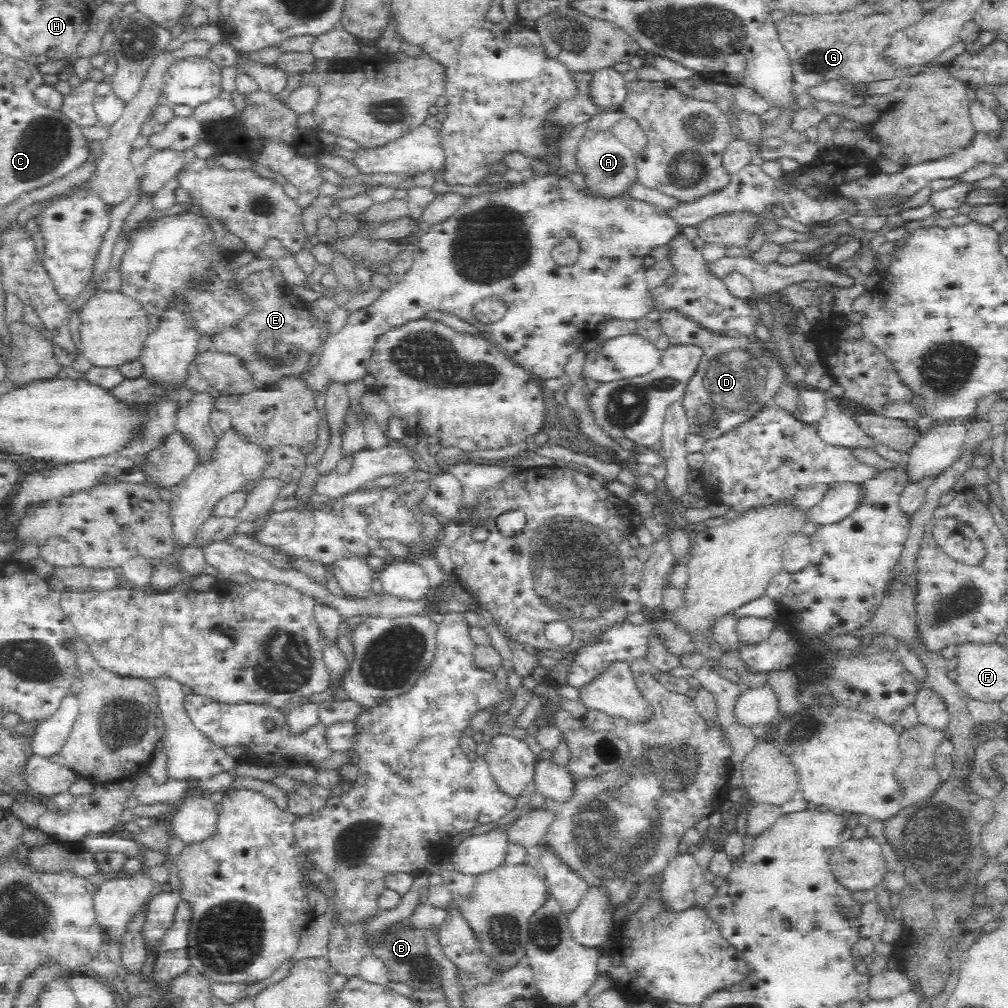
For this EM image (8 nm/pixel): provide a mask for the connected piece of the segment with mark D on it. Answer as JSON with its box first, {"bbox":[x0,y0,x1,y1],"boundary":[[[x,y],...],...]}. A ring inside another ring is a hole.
{"bbox":[657,311,785,441],"boundary":[[[676,311],[663,312],[657,321],[673,348],[688,344],[698,344],[706,351],[702,362],[699,364],[699,370],[695,372],[691,382],[686,387],[682,400],[688,415],[690,433],[701,436],[706,441],[715,439],[724,434],[724,432],[732,430],[737,424],[752,418],[762,404],[772,399],[772,395],[778,390],[778,384],[782,384],[785,381],[784,372],[780,364],[773,359],[772,354],[762,350],[762,348],[766,350],[769,348],[760,344],[756,338],[749,339],[742,336],[711,333],[702,325]]]}

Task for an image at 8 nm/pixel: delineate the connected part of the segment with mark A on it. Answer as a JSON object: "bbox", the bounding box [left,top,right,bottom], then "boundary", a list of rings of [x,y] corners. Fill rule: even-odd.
{"bbox":[576,130,639,200],"boundary":[[[587,130],[579,140],[576,152],[576,168],[586,182],[586,188],[580,191],[582,196],[590,196],[594,200],[612,200],[628,196],[639,182],[635,162],[636,153],[616,139],[611,130],[608,132]]]}

